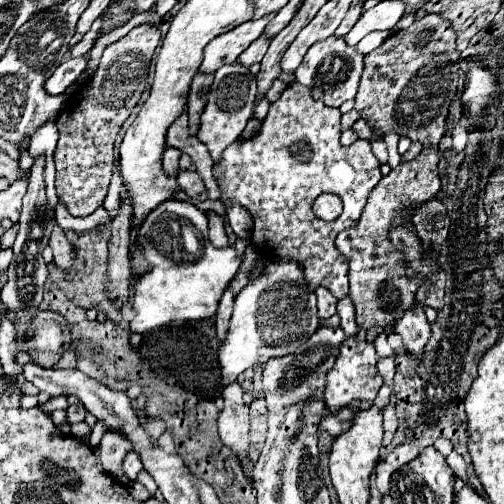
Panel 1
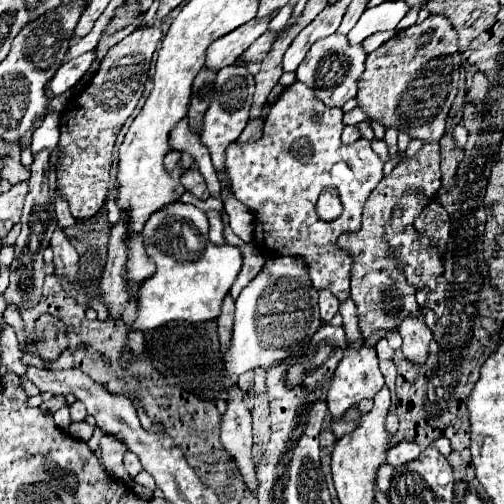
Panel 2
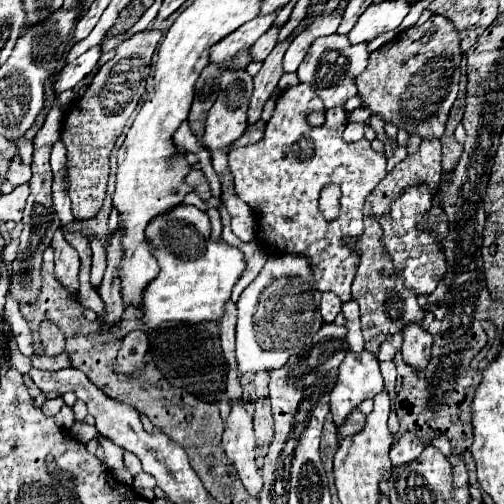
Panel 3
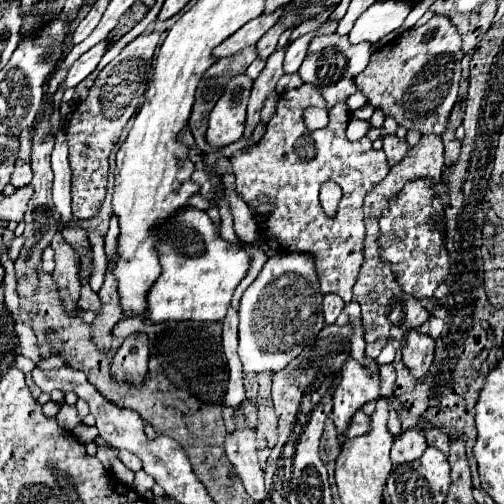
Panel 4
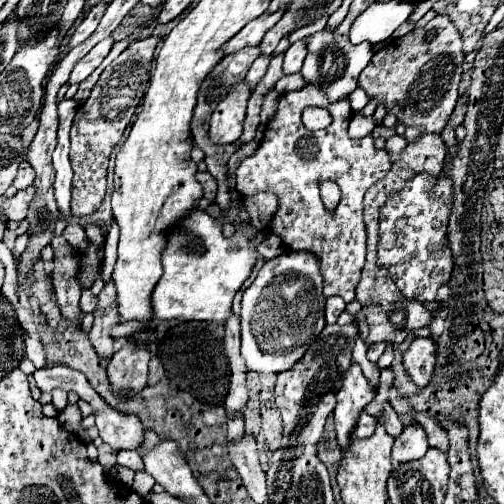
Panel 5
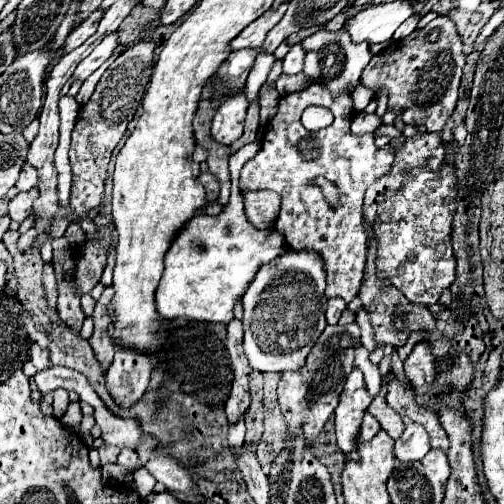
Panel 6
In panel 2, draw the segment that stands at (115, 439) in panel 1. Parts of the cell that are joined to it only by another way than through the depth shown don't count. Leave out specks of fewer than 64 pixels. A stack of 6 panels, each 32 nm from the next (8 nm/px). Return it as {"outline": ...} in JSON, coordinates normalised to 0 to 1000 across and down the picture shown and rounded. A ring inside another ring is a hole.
{"outline":[[[202,865],[198,873],[198,913],[206,933],[218,944],[230,944],[230,952],[238,952],[242,960],[254,960],[254,968],[262,964],[262,948],[254,944],[254,937],[242,925],[242,909],[254,897],[254,889],[246,889],[246,881],[238,881],[238,873],[222,873],[222,865]]]}

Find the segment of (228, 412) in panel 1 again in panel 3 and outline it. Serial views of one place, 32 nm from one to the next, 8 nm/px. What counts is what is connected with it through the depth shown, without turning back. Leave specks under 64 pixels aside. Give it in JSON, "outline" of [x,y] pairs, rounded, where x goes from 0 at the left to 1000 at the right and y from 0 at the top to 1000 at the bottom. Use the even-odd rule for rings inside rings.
{"outline":[[[472,790],[460,798],[456,821],[444,837],[444,865],[440,881],[448,893],[448,905],[468,925],[480,960],[488,964],[492,980],[512,988],[520,968],[520,948],[504,913],[504,853],[500,853],[500,829],[484,810],[484,798]]]}

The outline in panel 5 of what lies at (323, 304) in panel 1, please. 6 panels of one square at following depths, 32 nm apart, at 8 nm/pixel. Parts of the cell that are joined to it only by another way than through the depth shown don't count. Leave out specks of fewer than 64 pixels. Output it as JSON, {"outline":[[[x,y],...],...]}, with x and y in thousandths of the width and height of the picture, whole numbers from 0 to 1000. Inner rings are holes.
{"outline":[[[655,587],[647,591],[647,639],[651,643],[667,643],[667,631],[675,627],[675,619],[683,615],[683,595],[675,587]]]}

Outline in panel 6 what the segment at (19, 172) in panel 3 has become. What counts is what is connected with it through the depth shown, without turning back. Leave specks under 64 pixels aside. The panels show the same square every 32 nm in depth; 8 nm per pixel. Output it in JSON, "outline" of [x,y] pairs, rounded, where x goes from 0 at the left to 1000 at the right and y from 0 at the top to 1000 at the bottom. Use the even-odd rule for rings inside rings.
{"outline":[[[56,321],[48,325],[44,341],[40,341],[40,353],[36,353],[36,377],[60,377],[71,369],[71,357],[75,357],[75,345],[71,345],[71,333],[63,333]]]}

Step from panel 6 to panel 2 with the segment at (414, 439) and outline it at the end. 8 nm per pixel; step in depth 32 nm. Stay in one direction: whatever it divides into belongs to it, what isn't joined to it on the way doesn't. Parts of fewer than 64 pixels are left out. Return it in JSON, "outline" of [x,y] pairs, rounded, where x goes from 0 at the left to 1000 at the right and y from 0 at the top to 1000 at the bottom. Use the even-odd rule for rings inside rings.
{"outline":[[[794,877],[794,881],[786,881],[786,885],[778,885],[770,893],[770,921],[790,929],[790,925],[829,909],[833,897],[837,897],[837,889],[829,881],[821,881],[821,877]]]}

